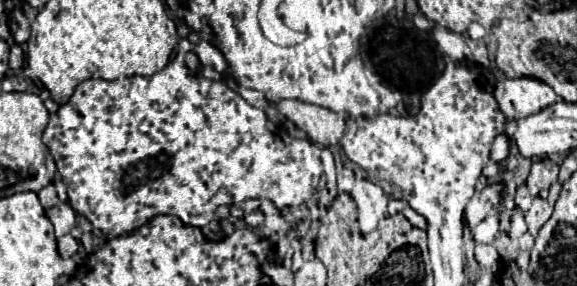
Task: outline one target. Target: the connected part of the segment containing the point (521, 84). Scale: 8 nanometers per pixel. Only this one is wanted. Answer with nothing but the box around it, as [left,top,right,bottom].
[493,78,557,118]

